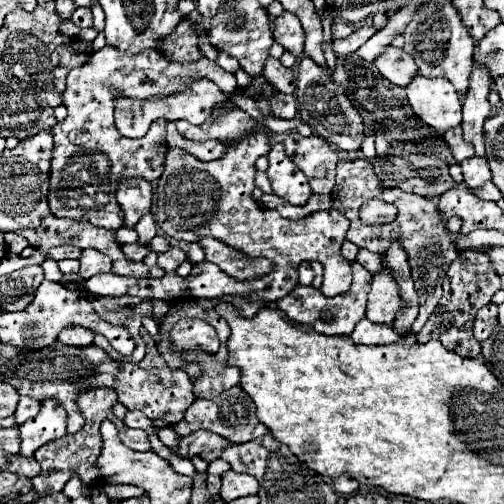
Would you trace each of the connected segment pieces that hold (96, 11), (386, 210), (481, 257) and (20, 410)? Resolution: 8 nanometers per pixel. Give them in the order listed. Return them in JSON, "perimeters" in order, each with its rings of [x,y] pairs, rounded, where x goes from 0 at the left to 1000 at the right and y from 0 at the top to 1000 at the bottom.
{"perimeters":[[[[192,2],[179,16],[185,28],[185,54],[194,63],[202,63],[208,54],[208,30],[204,18]]],[[[734,395],[714,413],[714,433],[728,444],[774,442],[786,433],[786,413],[752,395]]],[[[944,492],[917,496],[885,540],[881,587],[873,591],[873,599],[861,611],[849,639],[825,663],[825,675],[833,683],[841,683],[849,675],[869,675],[869,679],[877,679],[881,690],[889,690],[921,710],[944,710],[952,702],[952,679],[944,679],[937,667],[937,639],[940,639],[948,611],[968,603],[988,571],[992,571],[992,548],[984,540],[976,540],[976,520],[968,516],[968,504],[960,496],[944,496]]],[[[40,786],[36,810],[32,810],[32,837],[44,841],[44,837],[67,829],[75,817],[79,817],[79,798],[75,794],[63,794],[56,786]]]]}

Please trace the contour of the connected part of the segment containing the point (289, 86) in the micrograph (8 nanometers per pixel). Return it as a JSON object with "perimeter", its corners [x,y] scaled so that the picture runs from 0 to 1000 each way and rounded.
{"perimeter":[[[532,115],[524,127],[524,155],[560,187],[579,187],[587,175],[587,147],[579,135],[563,135],[552,115]]]}

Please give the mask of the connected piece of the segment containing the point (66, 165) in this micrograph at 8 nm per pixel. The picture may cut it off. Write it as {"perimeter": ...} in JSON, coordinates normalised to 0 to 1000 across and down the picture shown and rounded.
{"perimeter":[[[206,91],[202,99],[183,103],[179,119],[135,143],[131,151],[131,179],[127,179],[127,210],[135,214],[135,230],[115,242],[103,254],[107,266],[107,298],[103,298],[103,333],[99,333],[99,385],[95,385],[95,409],[99,421],[111,433],[139,433],[139,437],[175,437],[187,448],[210,452],[210,456],[234,456],[246,440],[246,421],[230,401],[230,373],[246,353],[286,353],[294,361],[306,361],[317,353],[325,339],[329,298],[329,238],[310,238],[310,250],[298,250],[290,270],[274,278],[254,278],[250,270],[238,270],[230,246],[226,246],[226,210],[222,194],[230,187],[262,190],[262,194],[294,194],[306,187],[341,187],[365,179],[369,163],[377,155],[405,151],[421,159],[440,183],[460,187],[472,167],[464,147],[444,143],[433,127],[413,123],[409,115],[393,119],[389,127],[349,127],[333,123],[313,99],[302,103],[278,103],[274,111],[246,111],[246,103],[230,103],[222,91]]]}

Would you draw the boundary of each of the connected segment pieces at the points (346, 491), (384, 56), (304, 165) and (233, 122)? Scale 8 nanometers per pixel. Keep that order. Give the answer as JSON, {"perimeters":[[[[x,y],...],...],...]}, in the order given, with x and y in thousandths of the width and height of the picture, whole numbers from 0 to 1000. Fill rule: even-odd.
{"perimeters":[[[[675,944],[675,948],[667,948],[667,952],[663,952],[663,968],[667,968],[667,976],[675,976],[675,980],[683,980],[683,984],[694,984],[698,976],[706,976],[710,956],[706,956],[702,948]]],[[[766,95],[746,119],[742,119],[746,139],[774,159],[786,171],[806,171],[817,151],[829,143],[817,111],[810,111],[802,99],[794,95]]],[[[591,270],[563,278],[571,313],[607,345],[619,381],[655,385],[663,373],[671,306],[635,270]]],[[[464,206],[425,222],[397,250],[381,250],[369,238],[349,238],[345,246],[353,262],[373,278],[413,278],[415,274],[442,282],[450,278],[452,286],[464,286],[468,278],[500,266],[508,254],[508,238]],[[419,234],[433,240],[421,242]]]]}

